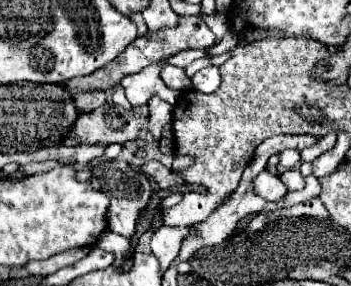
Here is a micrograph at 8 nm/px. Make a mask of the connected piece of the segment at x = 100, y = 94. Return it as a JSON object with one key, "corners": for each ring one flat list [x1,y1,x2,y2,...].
{"corners":[[88,91,88,93,76,95,74,103,80,113,90,113,106,103,106,95,104,95,104,91]]}

